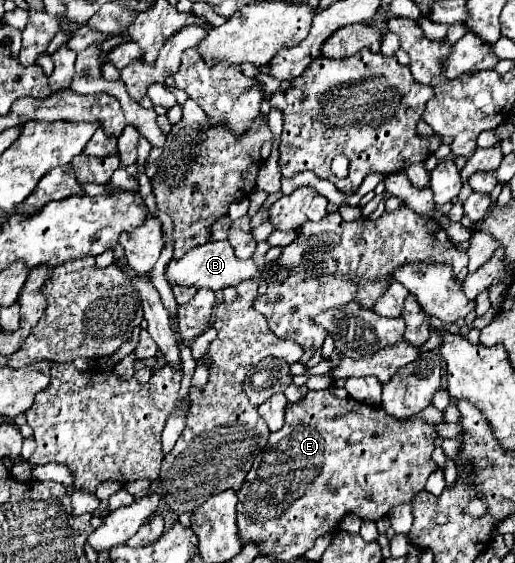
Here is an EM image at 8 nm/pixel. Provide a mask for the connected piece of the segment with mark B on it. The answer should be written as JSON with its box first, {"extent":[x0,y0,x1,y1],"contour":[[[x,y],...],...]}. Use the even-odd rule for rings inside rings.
{"extent":[166,240,286,290],"contour":[[[210,240],[204,246],[196,246],[194,250],[186,252],[180,260],[172,260],[166,266],[166,278],[168,282],[178,282],[180,286],[194,286],[194,288],[210,288],[210,290],[222,290],[228,286],[238,286],[242,280],[276,280],[284,282],[286,280],[286,270],[278,266],[278,262],[264,262],[262,268],[254,264],[254,260],[240,260],[234,254],[234,248],[230,246],[228,240],[224,242],[214,242]]]}

